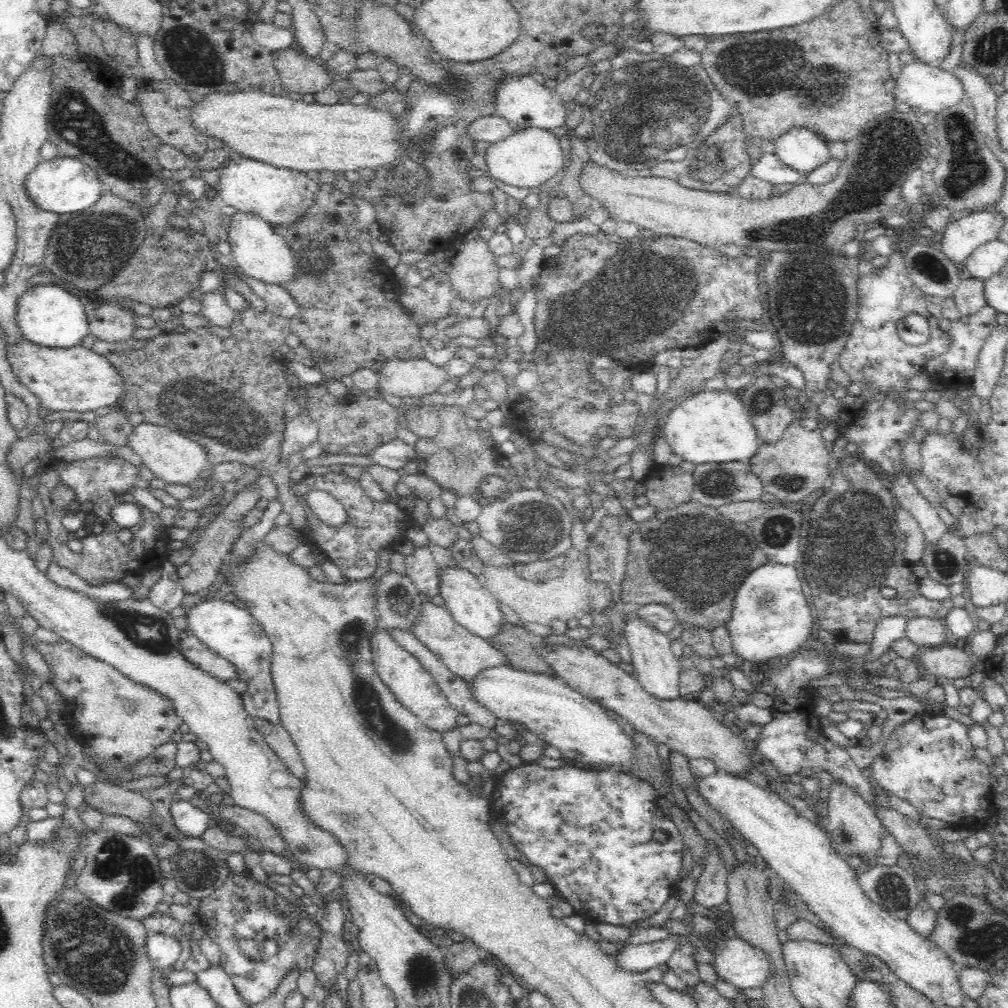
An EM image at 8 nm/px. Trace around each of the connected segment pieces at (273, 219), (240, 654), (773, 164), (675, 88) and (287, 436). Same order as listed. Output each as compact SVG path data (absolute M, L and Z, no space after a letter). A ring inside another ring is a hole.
M232 152L220 167L220 196L225 206L254 215L270 225L289 226L297 222L314 203L318 182L305 173L242 157Z
M224 598L211 599L201 601L194 607L187 610L186 613L188 628L206 645L212 649L214 653L222 657L236 671L236 678L244 680L248 684L246 693L240 695L243 699L243 706L247 713L253 718L262 718L269 722L279 724L280 714L279 705L277 704L277 693L274 680L271 675L271 664L273 657L273 648L271 640L264 632L260 623L250 614L248 609L240 608L226 601Z
M774 152L763 153L754 161L751 175L774 186L778 184L801 185L804 182L804 176L781 163Z
M684 46L668 56L622 48L610 62L609 71L599 73L599 79L595 79L588 88L590 94L582 110L583 119L575 128L575 136L584 141L589 158L598 166L625 173L633 168L656 166L657 162L684 160L690 150L696 151L734 114L733 108L722 98L704 70L701 54Z
M301 412L287 423L283 440L283 458L302 451L314 442L318 442L318 425L306 412Z

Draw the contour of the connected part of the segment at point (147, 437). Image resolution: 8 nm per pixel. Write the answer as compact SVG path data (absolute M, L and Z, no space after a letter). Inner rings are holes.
M150 422L133 426L126 445L140 456L143 465L152 472L157 484L186 485L194 479L198 479L201 471L208 465L204 450L200 448L197 442L182 436L176 429L170 430L168 427Z

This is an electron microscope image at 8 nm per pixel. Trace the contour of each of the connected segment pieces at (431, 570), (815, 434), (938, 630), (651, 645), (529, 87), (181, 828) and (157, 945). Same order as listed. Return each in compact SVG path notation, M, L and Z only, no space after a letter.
M415 547L409 555L405 555L405 574L408 575L416 588L422 594L430 597L438 595L438 577L436 577L437 564L434 562L432 553L428 551L428 547Z
M790 423L782 438L774 445L759 445L755 455L749 458L752 472L760 478L763 490L774 495L784 504L798 504L816 490L824 488L830 480L830 445L822 437L820 429L809 430Z
M914 617L907 622L906 637L920 648L940 647L945 643L946 626L940 619Z
M636 615L628 617L622 629L631 648L633 668L638 672L637 679L644 690L652 694L652 697L666 702L681 699L679 692L679 659L672 653L669 635L658 632L658 630L650 627L648 623L644 623L642 619L638 619Z
M505 75L492 88L494 100L494 114L504 117L513 128L538 127L541 129L562 126L566 120L566 109L562 97L556 94L555 89L538 83L531 75Z
M174 800L168 811L174 827L185 837L199 838L215 821L211 814L197 808L189 800Z
M147 933L144 940L148 960L154 970L163 970L174 965L181 952L181 945L176 939L160 933Z

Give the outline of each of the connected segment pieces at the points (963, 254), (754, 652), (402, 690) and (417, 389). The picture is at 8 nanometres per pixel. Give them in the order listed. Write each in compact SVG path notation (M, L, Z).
M989 210L959 215L951 220L938 245L945 258L964 271L966 260L972 256L972 252L986 242L994 241L1004 222L1002 214Z
M763 561L744 577L736 588L726 629L732 639L732 652L756 664L786 663L802 649L812 630L811 606L804 598L802 580L794 565Z
M377 626L375 633L372 633L371 651L374 668L380 674L382 682L388 686L389 690L392 690L395 700L400 702L400 705L404 706L421 725L440 735L458 728L456 721L459 713L450 706L430 673L422 668L420 662L412 654L404 651L400 645L396 645L394 639L386 635L380 626Z
M426 358L418 360L392 360L386 362L386 365L379 373L379 386L391 395L400 396L405 402L415 403L421 395L429 395L436 392L449 379L442 367L434 365Z

